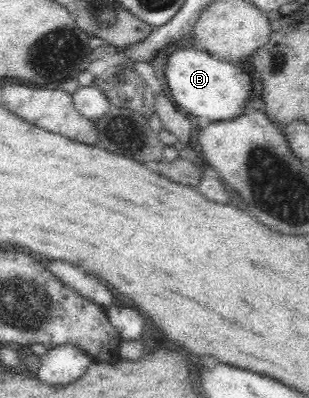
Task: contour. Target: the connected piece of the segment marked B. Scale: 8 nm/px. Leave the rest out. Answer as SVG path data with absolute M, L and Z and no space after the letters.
M199 46L180 48L169 54L162 73L173 102L184 114L193 114L202 122L238 116L238 112L242 112L242 104L248 102L252 92L250 76L242 65L223 62Z

